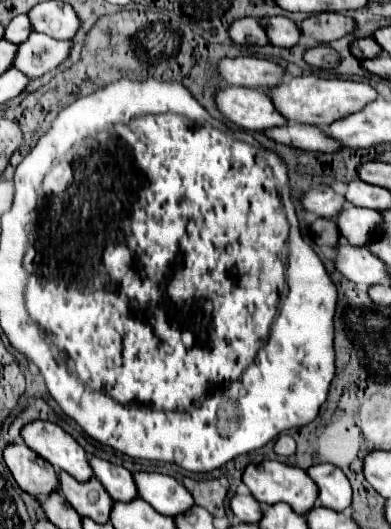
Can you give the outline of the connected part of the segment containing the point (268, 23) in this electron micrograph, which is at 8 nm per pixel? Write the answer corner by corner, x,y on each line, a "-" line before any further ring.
272,16
272,18
266,18
266,20
260,20
260,24
268,30
268,38
270,38
270,44
274,46
280,46
280,48
292,48
298,44
300,40
300,28
284,18
284,16

